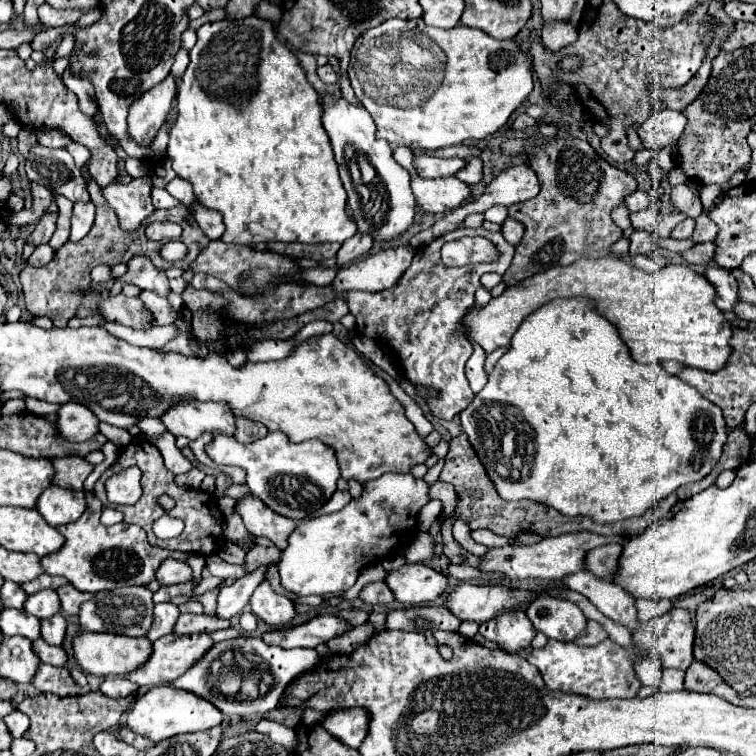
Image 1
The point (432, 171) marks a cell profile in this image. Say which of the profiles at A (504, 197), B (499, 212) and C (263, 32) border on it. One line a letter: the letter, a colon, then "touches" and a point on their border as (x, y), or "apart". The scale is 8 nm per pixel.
A: apart
B: apart
C: apart

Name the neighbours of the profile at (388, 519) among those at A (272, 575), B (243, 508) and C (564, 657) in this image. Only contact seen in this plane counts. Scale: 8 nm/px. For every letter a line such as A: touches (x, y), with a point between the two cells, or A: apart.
A: touches (282, 585)
B: touches (289, 535)
C: apart

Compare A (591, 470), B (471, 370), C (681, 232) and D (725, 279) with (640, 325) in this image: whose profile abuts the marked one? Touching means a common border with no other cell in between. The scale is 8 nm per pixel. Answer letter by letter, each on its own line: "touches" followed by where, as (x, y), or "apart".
A: touches (599, 314)
B: touches (480, 347)
C: apart
D: touches (714, 289)

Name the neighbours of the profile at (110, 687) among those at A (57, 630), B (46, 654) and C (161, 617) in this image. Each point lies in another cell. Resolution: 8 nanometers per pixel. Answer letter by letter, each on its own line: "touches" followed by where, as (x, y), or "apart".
A: apart
B: apart
C: apart

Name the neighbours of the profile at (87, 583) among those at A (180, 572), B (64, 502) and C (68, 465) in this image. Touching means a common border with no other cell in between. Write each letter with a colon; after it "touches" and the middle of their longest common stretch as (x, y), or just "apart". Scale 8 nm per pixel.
A: touches (165, 559)
B: touches (81, 513)
C: touches (86, 477)

